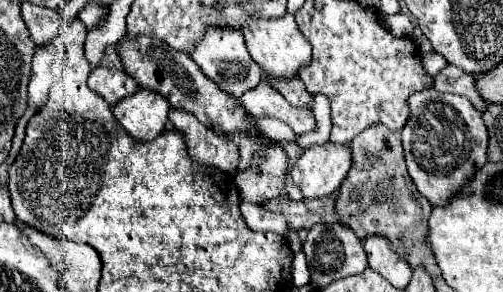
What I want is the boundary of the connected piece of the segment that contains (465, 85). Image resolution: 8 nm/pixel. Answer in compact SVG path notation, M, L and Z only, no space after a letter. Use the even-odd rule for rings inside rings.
M447 65L441 73L435 75L435 89L441 93L457 93L473 101L473 107L479 111L487 109L487 101L481 99L477 87L475 87L475 77L471 73L465 73L457 69L455 65Z

